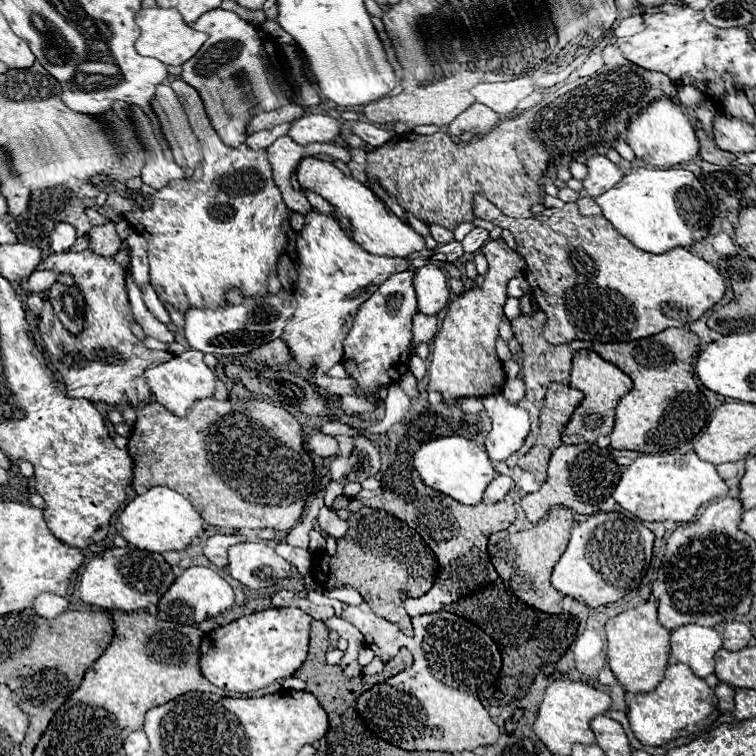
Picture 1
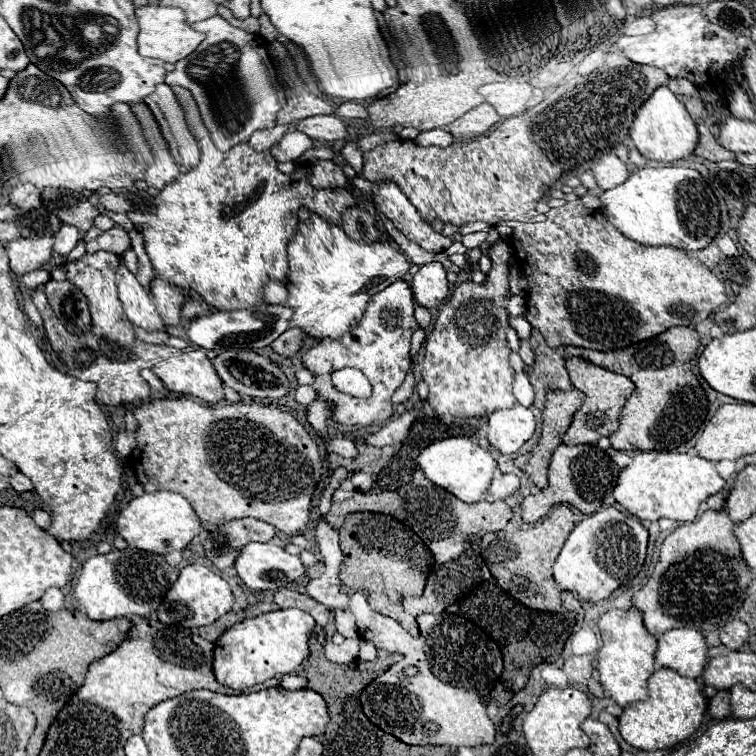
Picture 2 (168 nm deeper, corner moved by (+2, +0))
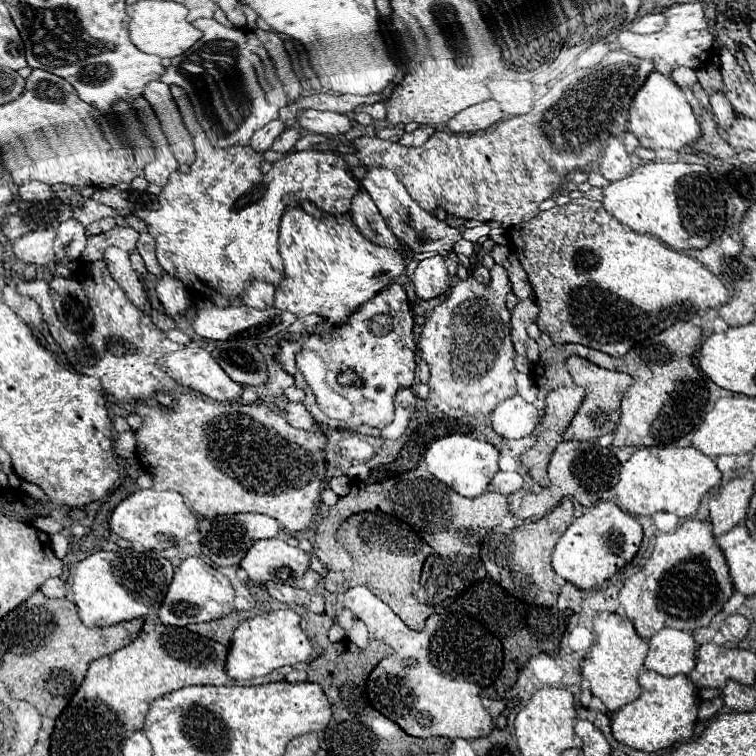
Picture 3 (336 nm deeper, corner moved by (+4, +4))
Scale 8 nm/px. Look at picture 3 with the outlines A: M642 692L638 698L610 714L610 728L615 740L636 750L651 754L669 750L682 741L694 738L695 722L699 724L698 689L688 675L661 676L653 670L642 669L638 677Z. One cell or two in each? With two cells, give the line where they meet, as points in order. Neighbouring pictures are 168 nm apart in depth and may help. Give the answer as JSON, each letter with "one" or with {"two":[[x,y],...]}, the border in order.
{"A":"one"}

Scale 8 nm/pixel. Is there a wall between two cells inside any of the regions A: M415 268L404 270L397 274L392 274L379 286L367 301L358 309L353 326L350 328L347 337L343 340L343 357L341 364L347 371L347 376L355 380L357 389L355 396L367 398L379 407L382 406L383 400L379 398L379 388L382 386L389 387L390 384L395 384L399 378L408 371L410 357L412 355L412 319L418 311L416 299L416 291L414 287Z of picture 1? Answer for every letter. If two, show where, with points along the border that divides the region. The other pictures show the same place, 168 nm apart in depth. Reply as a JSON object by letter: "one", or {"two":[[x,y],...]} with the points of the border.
{"A":"one"}

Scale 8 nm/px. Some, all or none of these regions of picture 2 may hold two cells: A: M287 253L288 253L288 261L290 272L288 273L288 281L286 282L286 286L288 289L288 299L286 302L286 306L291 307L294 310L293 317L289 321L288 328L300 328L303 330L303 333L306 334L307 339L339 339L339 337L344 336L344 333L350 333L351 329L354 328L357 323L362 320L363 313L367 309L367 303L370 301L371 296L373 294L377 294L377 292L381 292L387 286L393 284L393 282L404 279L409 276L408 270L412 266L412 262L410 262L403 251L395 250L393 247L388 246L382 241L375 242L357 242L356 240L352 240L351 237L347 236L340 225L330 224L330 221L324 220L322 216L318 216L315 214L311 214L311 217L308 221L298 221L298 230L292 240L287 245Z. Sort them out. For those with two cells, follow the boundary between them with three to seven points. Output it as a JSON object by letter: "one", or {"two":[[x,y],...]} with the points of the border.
{"A":"one"}

